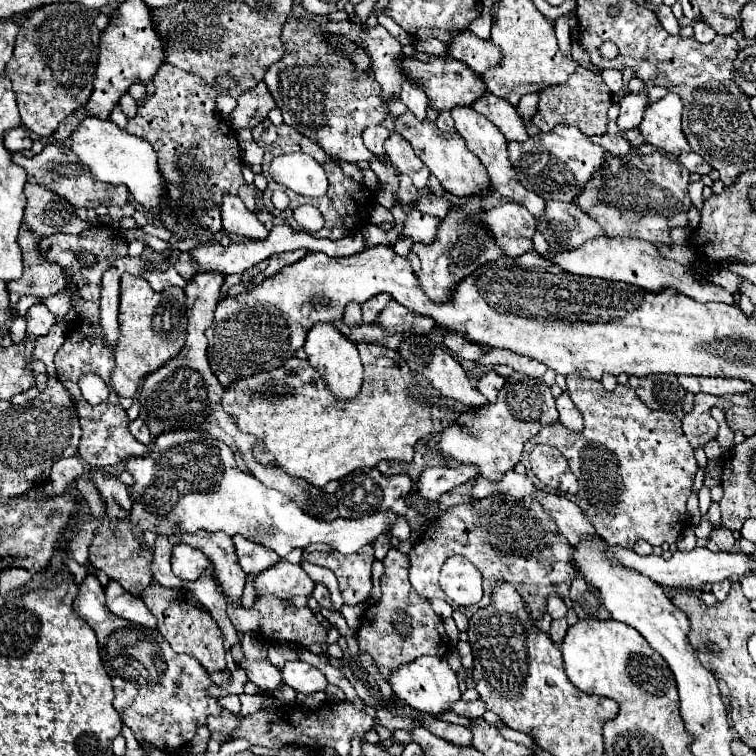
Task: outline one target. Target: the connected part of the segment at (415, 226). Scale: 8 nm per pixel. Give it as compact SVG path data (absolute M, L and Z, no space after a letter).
M411 209L403 227L403 235L413 237L413 241L431 243L435 239L435 229L439 225L439 219L433 215L425 215L417 209Z

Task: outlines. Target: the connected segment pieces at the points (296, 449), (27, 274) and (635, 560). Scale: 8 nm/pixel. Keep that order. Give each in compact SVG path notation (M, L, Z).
M359 343L357 345L361 361L365 365L365 379L359 395L355 399L337 399L327 387L325 379L309 365L307 359L291 357L279 369L269 373L259 373L255 377L245 377L235 381L231 389L225 389L221 399L223 409L233 415L235 423L265 443L265 453L257 453L261 463L275 463L283 467L291 477L303 477L315 487L323 487L333 479L341 479L347 473L361 467L375 467L379 461L413 461L413 447L417 441L433 433L431 405L425 397L417 395L419 383L407 363L393 353L393 349Z
M25 223L19 231L19 247L23 251L23 275L17 281L9 281L11 303L17 303L23 295L51 297L67 287L67 277L61 265L49 261L39 249L39 233L31 231Z
M607 545L605 549L609 559L615 559L617 563L621 563L623 567L635 569L637 573L649 577L651 581L659 583L661 587L669 587L669 589L679 589L679 587L689 587L689 589L699 589L705 583L717 583L723 579L741 579L743 575L747 575L751 571L751 555L745 553L713 553L709 549L699 549L695 547L693 551L675 551L671 559L663 559L661 555L647 555L641 557L637 553L633 553L633 549L625 549L621 545Z

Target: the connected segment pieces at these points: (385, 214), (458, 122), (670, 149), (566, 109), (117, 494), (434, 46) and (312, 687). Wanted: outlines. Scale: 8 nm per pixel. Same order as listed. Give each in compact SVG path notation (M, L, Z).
M375 205L373 209L371 209L371 215L369 215L369 223L373 223L373 225L379 225L379 223L383 223L383 221L395 221L393 219L393 215L391 215L391 209L387 209L387 207L383 207L383 205Z
M459 105L459 107L453 107L451 109L451 115L455 119L455 129L457 133L465 139L469 151L473 151L481 163L485 165L487 173L489 173L489 179L491 179L491 185L497 193L521 203L523 207L529 209L529 213L535 217L535 219L545 219L545 209L547 209L547 201L541 199L539 195L527 191L519 181L515 181L515 171L509 163L509 157L507 157L507 139L503 137L503 133L499 133L499 129L485 117L485 115L479 115L475 109L467 107L467 105Z
M667 93L663 99L651 103L639 125L645 141L673 155L691 151L681 129L681 111L683 101L675 93Z
M577 67L575 73L561 85L551 85L549 89L543 89L539 95L539 109L533 117L533 123L541 131L551 131L557 123L573 125L581 129L585 135L603 135L607 133L607 109L611 107L611 89L605 85L599 73L587 69L587 67Z
M91 469L91 481L105 497L107 513L109 513L111 521L127 519L127 515L131 513L131 507L133 507L131 497L127 493L127 485L121 483L115 475L107 475L103 469Z
M415 39L413 47L421 53L427 53L427 55L445 55L445 51L447 51L447 43L441 43L437 39L427 39L427 41Z
M287 661L281 669L281 675L283 681L297 693L309 695L315 691L325 691L327 687L327 679L321 675L321 671L303 661Z

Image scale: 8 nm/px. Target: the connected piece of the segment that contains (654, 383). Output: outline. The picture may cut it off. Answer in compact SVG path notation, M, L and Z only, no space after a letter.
M647 375L629 377L629 385L635 389L639 399L657 411L675 413L683 407L685 389L679 385L675 375Z

